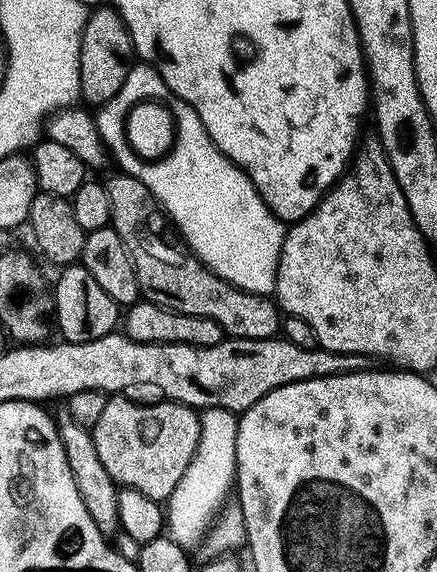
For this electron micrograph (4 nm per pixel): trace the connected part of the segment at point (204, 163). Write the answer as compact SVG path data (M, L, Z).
M143 62L133 63L118 94L114 94L114 98L110 98L110 102L106 102L95 113L97 130L111 159L116 159L120 163L117 164L119 171L138 178L138 182L142 182L142 186L150 190L152 197L159 202L169 221L179 232L180 239L211 272L218 274L218 278L230 282L238 290L271 297L276 291L276 271L286 231L285 221L280 220L268 209L250 177L233 160L221 154L218 146L214 146L202 122L191 111L184 110L181 114L180 125L172 136L172 145L165 156L160 156L164 152L163 136L172 124L172 112L160 104L151 104L150 101L144 100L151 94L152 88L163 89L164 79L157 74L152 65Z

